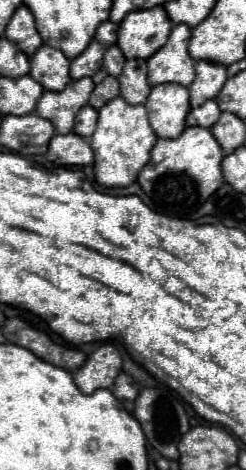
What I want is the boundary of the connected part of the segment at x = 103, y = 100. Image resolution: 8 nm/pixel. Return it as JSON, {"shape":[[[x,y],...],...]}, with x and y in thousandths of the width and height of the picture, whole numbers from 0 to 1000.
{"shape":[[[431,164],[407,181],[382,185],[382,198],[366,202],[366,223],[382,232],[415,232],[439,215],[455,215],[463,206],[488,202],[488,189],[480,189],[480,168],[472,164]]]}

